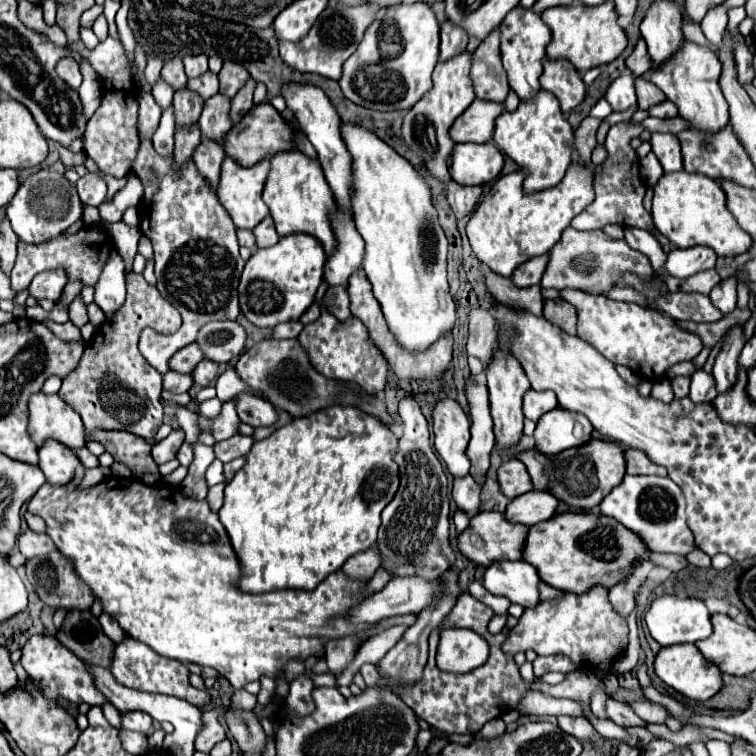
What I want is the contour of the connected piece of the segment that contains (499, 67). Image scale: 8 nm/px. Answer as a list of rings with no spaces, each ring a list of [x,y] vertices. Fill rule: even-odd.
[[[493,29],[493,33],[489,33],[471,55],[471,81],[477,99],[503,103],[509,93],[499,43],[501,33],[499,29]]]

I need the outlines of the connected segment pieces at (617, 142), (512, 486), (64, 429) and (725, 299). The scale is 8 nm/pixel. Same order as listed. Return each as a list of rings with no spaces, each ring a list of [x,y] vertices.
[[[617,123],[609,129],[605,149],[607,149],[607,159],[601,165],[601,171],[595,173],[593,179],[593,189],[595,189],[595,199],[591,205],[587,205],[573,221],[571,225],[579,231],[589,231],[589,229],[603,229],[609,223],[617,223],[621,227],[639,227],[639,229],[651,229],[653,221],[651,215],[643,207],[643,195],[647,191],[645,181],[641,177],[641,167],[639,167],[639,157],[637,151],[631,147],[631,139],[641,135],[641,127],[633,127],[629,123]]]
[[[511,459],[511,461],[505,461],[499,471],[499,485],[501,485],[501,491],[505,497],[509,499],[515,499],[517,495],[523,495],[527,491],[533,489],[533,481],[525,469],[525,465],[519,461],[519,459]]]
[[[33,393],[29,399],[29,433],[41,445],[45,439],[55,439],[67,447],[83,447],[83,423],[69,403],[57,393]]]
[[[723,279],[711,289],[709,297],[723,315],[729,315],[737,305],[737,283],[733,279]]]

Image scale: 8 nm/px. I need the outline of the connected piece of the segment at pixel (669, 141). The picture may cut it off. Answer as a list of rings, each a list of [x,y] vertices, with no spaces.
[[[653,133],[651,135],[651,147],[657,159],[661,161],[665,173],[681,171],[683,169],[683,159],[681,159],[681,147],[679,139],[671,133]]]

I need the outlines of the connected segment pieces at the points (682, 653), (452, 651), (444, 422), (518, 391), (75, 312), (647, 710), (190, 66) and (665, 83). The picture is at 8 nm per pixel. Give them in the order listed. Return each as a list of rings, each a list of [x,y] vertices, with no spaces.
[[[673,645],[673,647],[661,649],[655,657],[655,673],[661,681],[665,681],[677,693],[681,693],[693,701],[705,701],[723,687],[723,677],[721,677],[719,667],[709,663],[701,655],[701,651],[697,651],[695,645]]]
[[[441,629],[437,667],[445,673],[467,673],[489,657],[489,643],[471,629]]]
[[[443,399],[435,405],[435,409],[433,409],[433,435],[435,435],[435,449],[441,457],[441,461],[445,463],[449,475],[453,479],[469,475],[471,463],[469,463],[467,453],[465,453],[467,443],[469,443],[469,419],[457,401]]]
[[[495,351],[495,359],[489,363],[487,369],[487,387],[489,387],[489,401],[491,401],[491,417],[493,417],[493,433],[495,433],[495,449],[511,449],[523,437],[523,411],[521,399],[531,389],[531,383],[523,371],[523,367],[507,355],[505,351]]]
[[[77,295],[77,297],[73,299],[73,303],[69,305],[69,319],[71,319],[73,325],[77,325],[79,329],[81,329],[85,323],[89,323],[89,319],[87,319],[87,307],[85,307],[85,303],[81,301],[79,295]]]
[[[643,699],[643,701],[633,701],[633,703],[629,703],[631,705],[631,709],[635,711],[635,715],[639,715],[645,723],[663,723],[667,717],[669,717],[669,713],[667,713],[667,709],[663,707],[663,705],[659,705],[659,703],[653,703],[653,701],[649,701],[649,699]]]
[[[195,55],[195,57],[185,57],[185,75],[189,79],[195,79],[197,75],[203,75],[207,71],[207,57],[205,55]]]
[[[685,41],[683,49],[677,53],[675,59],[669,59],[665,65],[647,73],[647,79],[653,81],[669,101],[673,101],[679,109],[679,117],[685,119],[693,131],[705,133],[719,133],[729,125],[729,105],[719,87],[721,77],[721,61],[711,53],[707,47],[695,45]]]

